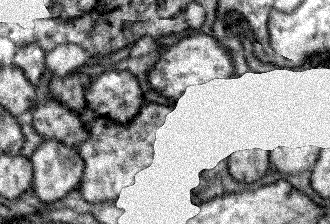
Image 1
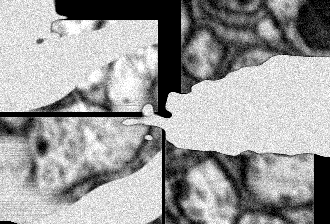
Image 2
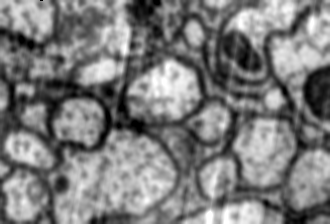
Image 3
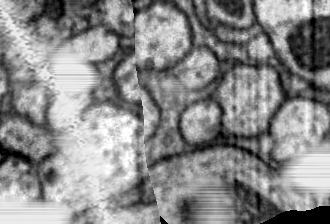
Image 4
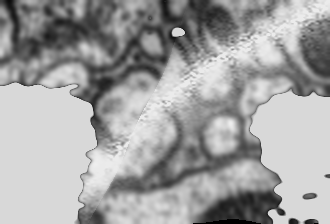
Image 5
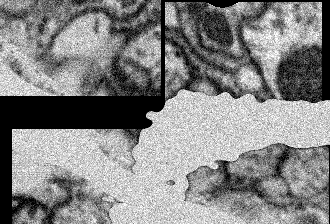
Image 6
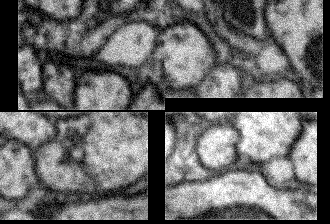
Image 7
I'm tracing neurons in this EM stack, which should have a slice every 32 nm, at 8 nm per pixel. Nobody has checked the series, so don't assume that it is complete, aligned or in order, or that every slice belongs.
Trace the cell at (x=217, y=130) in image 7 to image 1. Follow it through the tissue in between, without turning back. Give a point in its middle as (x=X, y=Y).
(x=249, y=161)

